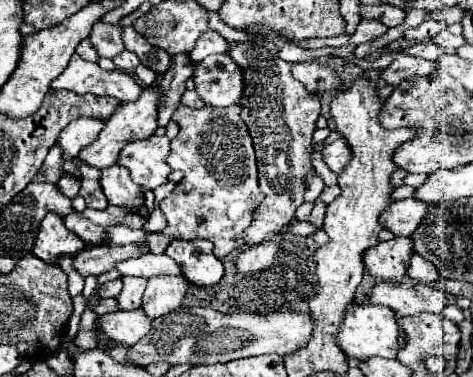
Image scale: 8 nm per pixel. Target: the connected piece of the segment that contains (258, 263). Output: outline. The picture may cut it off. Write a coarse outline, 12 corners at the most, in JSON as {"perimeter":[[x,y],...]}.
{"perimeter":[[270,233],[256,247],[242,249],[238,273],[270,267],[280,249],[282,235]]}

